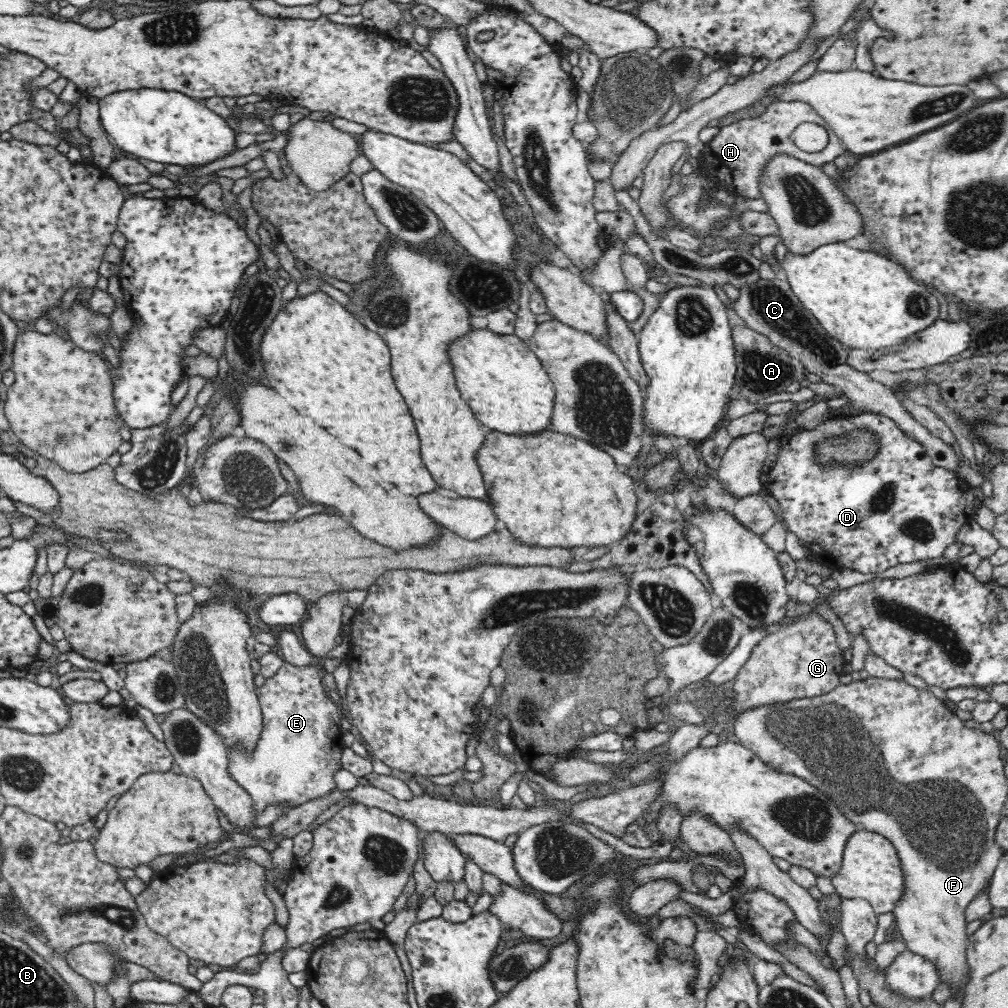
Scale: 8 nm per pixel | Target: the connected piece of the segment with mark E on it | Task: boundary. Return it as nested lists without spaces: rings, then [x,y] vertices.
[[[284,661],[282,666],[274,672],[270,678],[266,678],[262,686],[256,688],[256,695],[258,695],[258,701],[262,711],[262,730],[258,732],[258,740],[254,744],[254,748],[247,750],[243,744],[239,742],[232,742],[230,746],[226,744],[226,773],[246,791],[250,794],[250,799],[252,799],[252,807],[254,807],[254,813],[258,814],[268,808],[270,805],[278,805],[282,809],[290,810],[304,804],[305,802],[310,802],[311,800],[321,799],[326,795],[329,795],[334,789],[338,788],[335,781],[335,774],[343,770],[342,764],[342,749],[343,744],[343,733],[341,731],[341,708],[336,702],[332,701],[329,697],[328,689],[325,687],[322,679],[318,675],[318,669],[313,664],[306,664],[306,666],[301,666],[300,664],[292,664],[291,662]]]

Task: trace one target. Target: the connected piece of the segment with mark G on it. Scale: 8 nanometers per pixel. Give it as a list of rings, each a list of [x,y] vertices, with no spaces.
[[[810,613],[789,625],[784,625],[776,632],[765,636],[756,647],[751,650],[751,655],[746,664],[738,671],[734,678],[732,698],[732,716],[740,714],[742,710],[765,706],[778,702],[789,702],[798,698],[813,698],[821,694],[828,694],[840,686],[840,676],[845,674],[843,651],[836,645],[834,629],[818,613]]]

